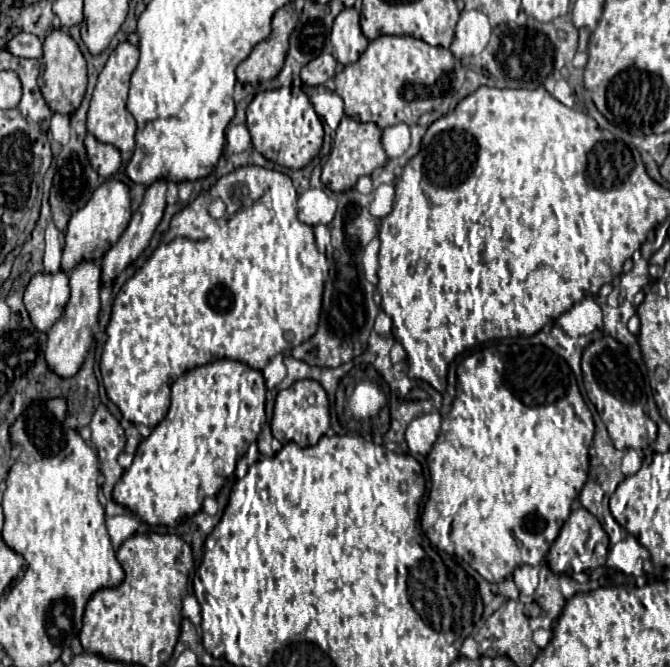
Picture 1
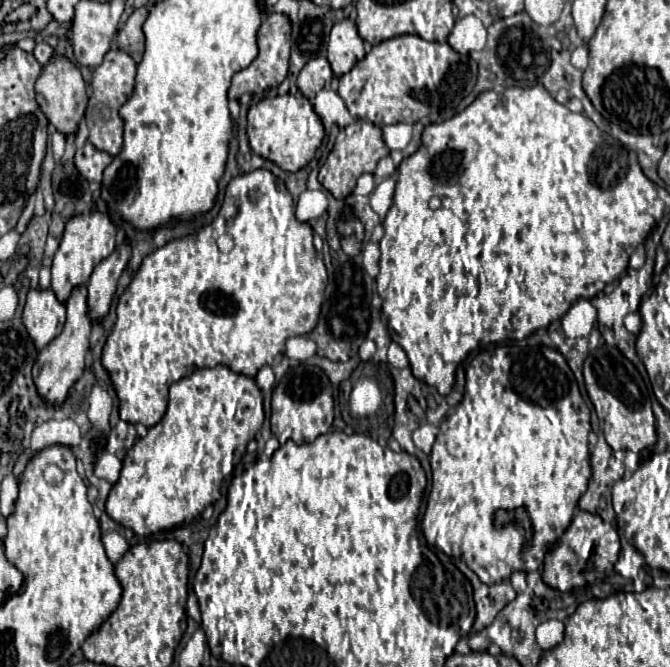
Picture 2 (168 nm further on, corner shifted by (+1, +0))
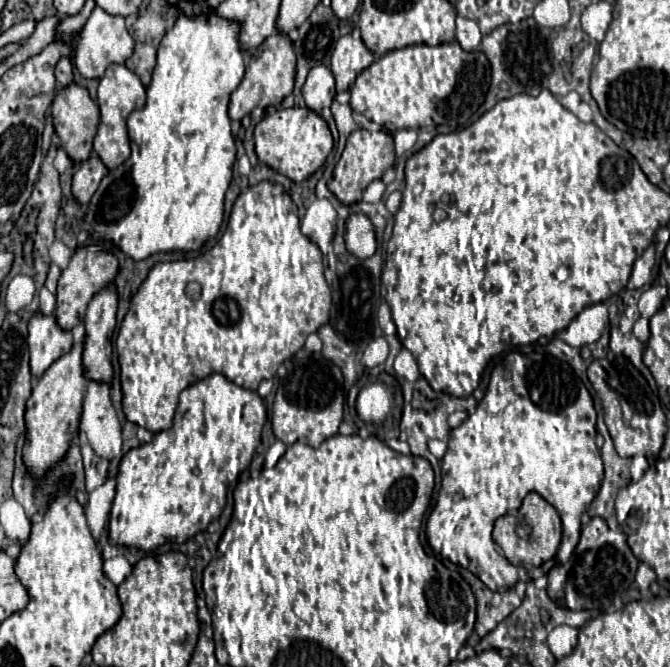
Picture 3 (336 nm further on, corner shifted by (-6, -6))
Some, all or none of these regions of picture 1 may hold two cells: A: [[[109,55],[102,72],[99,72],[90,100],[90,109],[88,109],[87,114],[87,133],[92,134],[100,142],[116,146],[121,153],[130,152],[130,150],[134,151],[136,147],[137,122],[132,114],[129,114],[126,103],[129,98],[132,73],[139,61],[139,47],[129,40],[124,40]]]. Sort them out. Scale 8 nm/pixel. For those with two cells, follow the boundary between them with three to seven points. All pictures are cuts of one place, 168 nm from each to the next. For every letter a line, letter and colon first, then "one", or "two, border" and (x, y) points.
A: one

